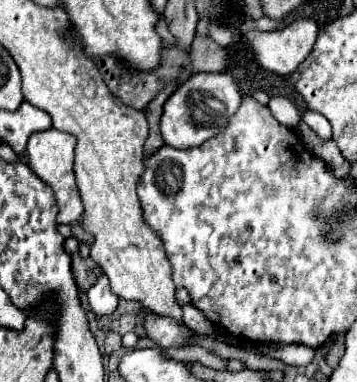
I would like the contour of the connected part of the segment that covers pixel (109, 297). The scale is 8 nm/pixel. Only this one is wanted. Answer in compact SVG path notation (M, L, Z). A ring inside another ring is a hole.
M103 275L89 291L87 291L87 305L95 317L109 317L117 309L117 295L109 287L109 279Z

